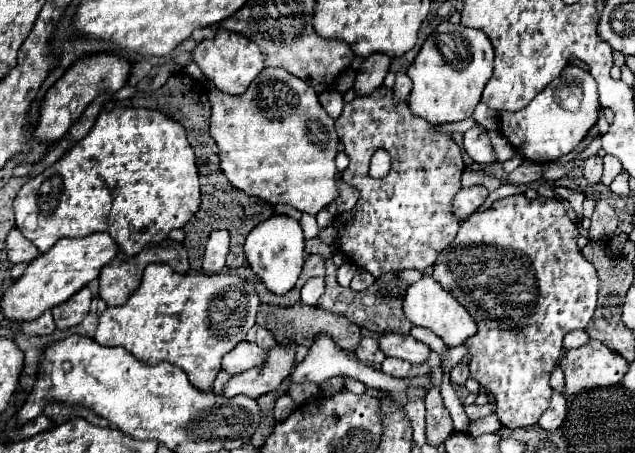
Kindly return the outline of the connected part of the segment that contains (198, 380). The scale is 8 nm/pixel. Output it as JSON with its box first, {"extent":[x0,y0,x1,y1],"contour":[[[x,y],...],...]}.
{"extent":[96,265,260,391],"contour":[[[150,265],[142,275],[142,283],[138,291],[134,291],[128,303],[120,307],[106,307],[104,315],[98,317],[96,341],[108,347],[124,347],[136,359],[156,365],[168,361],[178,365],[190,379],[190,383],[200,391],[210,391],[218,371],[222,357],[232,351],[240,341],[244,341],[246,333],[252,329],[256,313],[260,307],[260,299],[254,291],[252,281],[242,279],[234,273],[216,273],[216,275],[182,275],[172,271],[168,265]]]}

